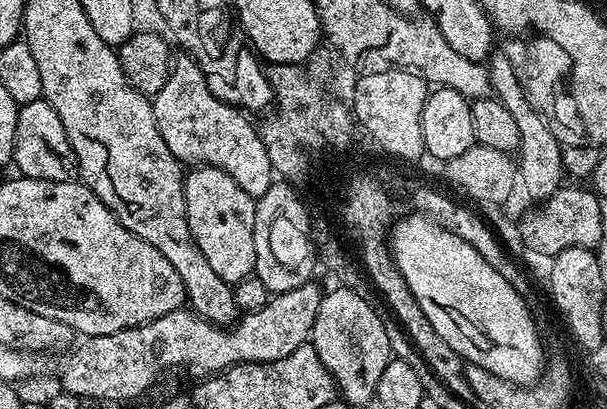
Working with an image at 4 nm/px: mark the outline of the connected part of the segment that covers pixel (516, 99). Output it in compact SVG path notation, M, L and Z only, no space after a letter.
M495 52L490 55L487 68L487 78L491 81L490 93L498 102L505 104L505 109L513 115L513 121L517 123L517 128L521 131L517 151L517 178L521 183L521 190L523 186L524 192L536 200L548 198L553 192L557 192L565 182L563 146L547 127L547 119L528 100L527 90L519 79L517 66L514 66L505 55Z

